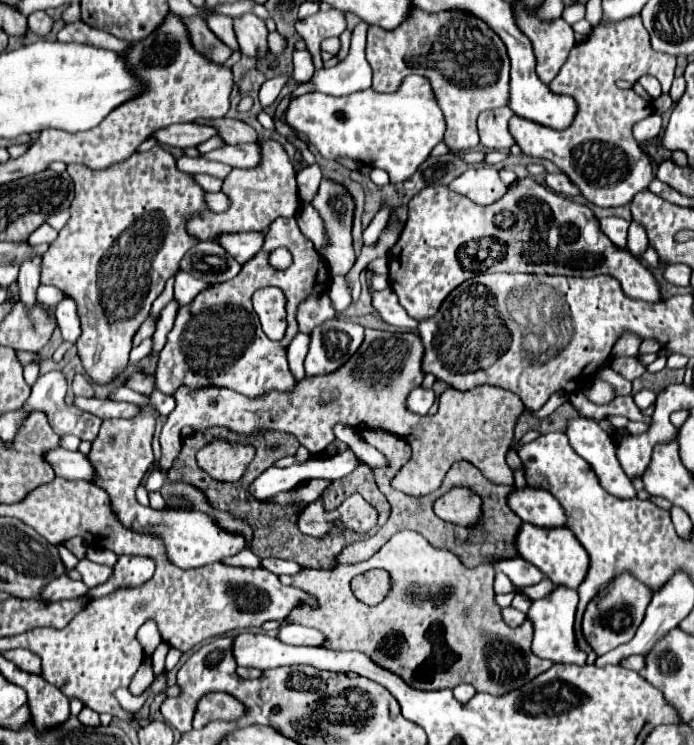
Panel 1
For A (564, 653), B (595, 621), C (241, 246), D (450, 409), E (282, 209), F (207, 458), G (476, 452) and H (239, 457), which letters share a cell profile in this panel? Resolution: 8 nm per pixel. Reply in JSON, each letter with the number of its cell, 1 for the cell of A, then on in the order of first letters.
{"A":1,"B":2,"C":3,"D":4,"E":5,"F":6,"G":4,"H":6}

